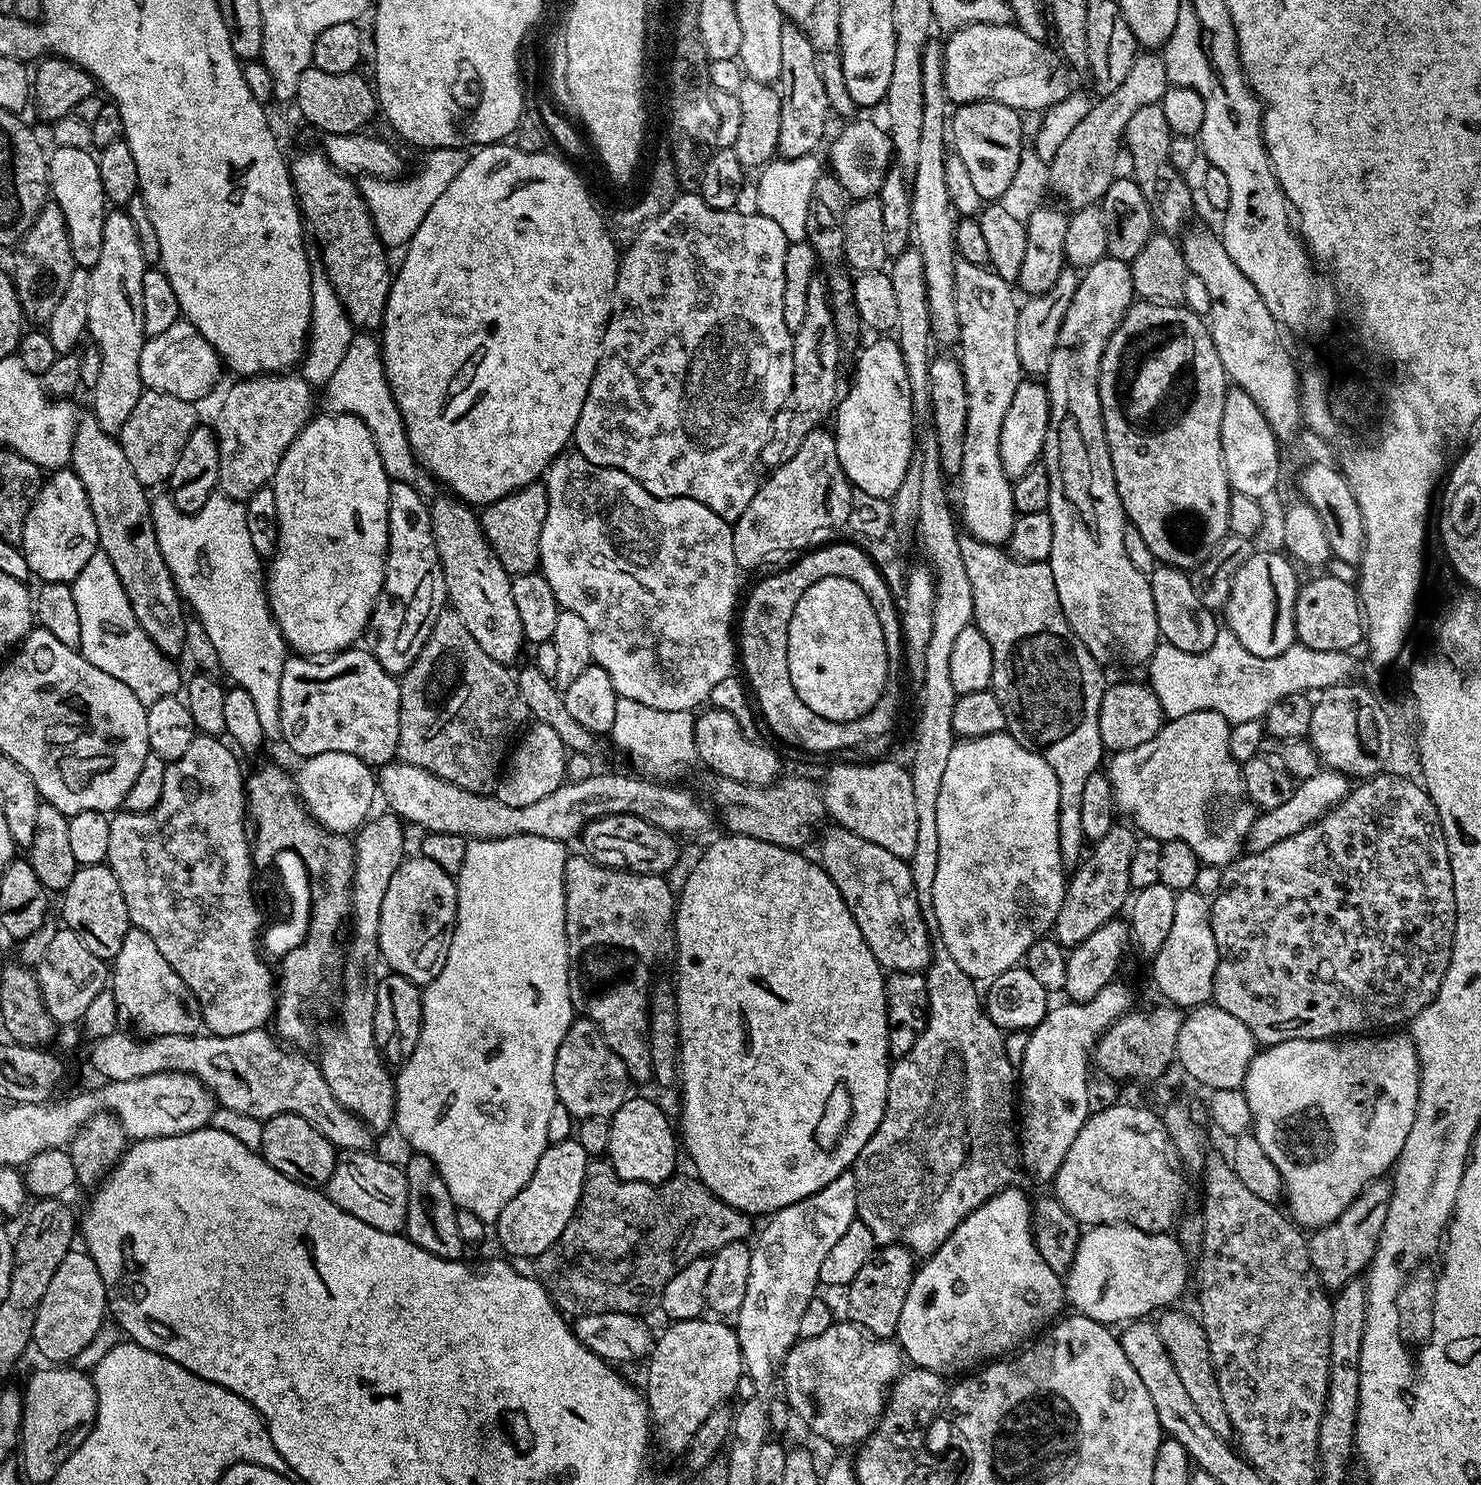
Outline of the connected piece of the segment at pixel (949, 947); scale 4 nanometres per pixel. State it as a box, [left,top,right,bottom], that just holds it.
[931,731,1066,982]

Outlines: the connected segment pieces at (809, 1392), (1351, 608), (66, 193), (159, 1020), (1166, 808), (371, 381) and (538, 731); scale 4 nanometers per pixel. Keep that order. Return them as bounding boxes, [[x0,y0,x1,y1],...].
[[782,1322,902,1450],[1294,576,1366,654],[48,146,110,270],[110,927,201,1038],[1106,711,1256,867],[318,335,418,484],[494,722,566,806]]

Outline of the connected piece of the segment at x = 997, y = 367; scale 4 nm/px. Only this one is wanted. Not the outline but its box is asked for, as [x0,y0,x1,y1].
[954,259,1022,546]

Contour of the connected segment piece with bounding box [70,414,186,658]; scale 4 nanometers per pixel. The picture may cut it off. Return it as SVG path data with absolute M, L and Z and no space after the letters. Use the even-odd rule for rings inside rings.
M85 414L77 419L70 467L78 474L86 490L90 510L94 510L99 551L110 558L114 574L118 574L118 582L122 582L122 590L126 590L134 618L155 642L159 652L170 658L179 657L184 650L186 608L160 553L152 521L152 500L144 484L134 478L134 470L130 470L130 462L126 462L126 454L122 454L119 439L102 430L96 416Z

